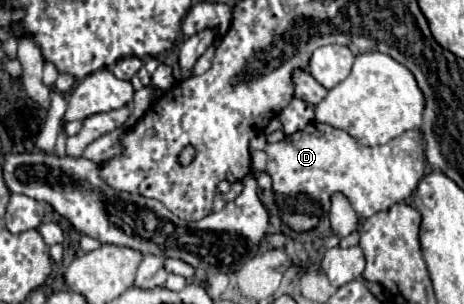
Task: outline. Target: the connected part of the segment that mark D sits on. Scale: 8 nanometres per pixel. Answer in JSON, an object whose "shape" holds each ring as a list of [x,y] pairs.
{"shape":[[[311,122],[305,130],[293,136],[285,136],[281,142],[267,144],[267,166],[265,174],[271,176],[273,194],[297,196],[307,194],[317,200],[327,212],[331,196],[335,192],[349,198],[359,218],[369,218],[375,212],[387,210],[397,202],[407,200],[425,176],[425,150],[423,134],[409,130],[383,146],[363,146],[345,130],[337,130],[329,124]]]}

